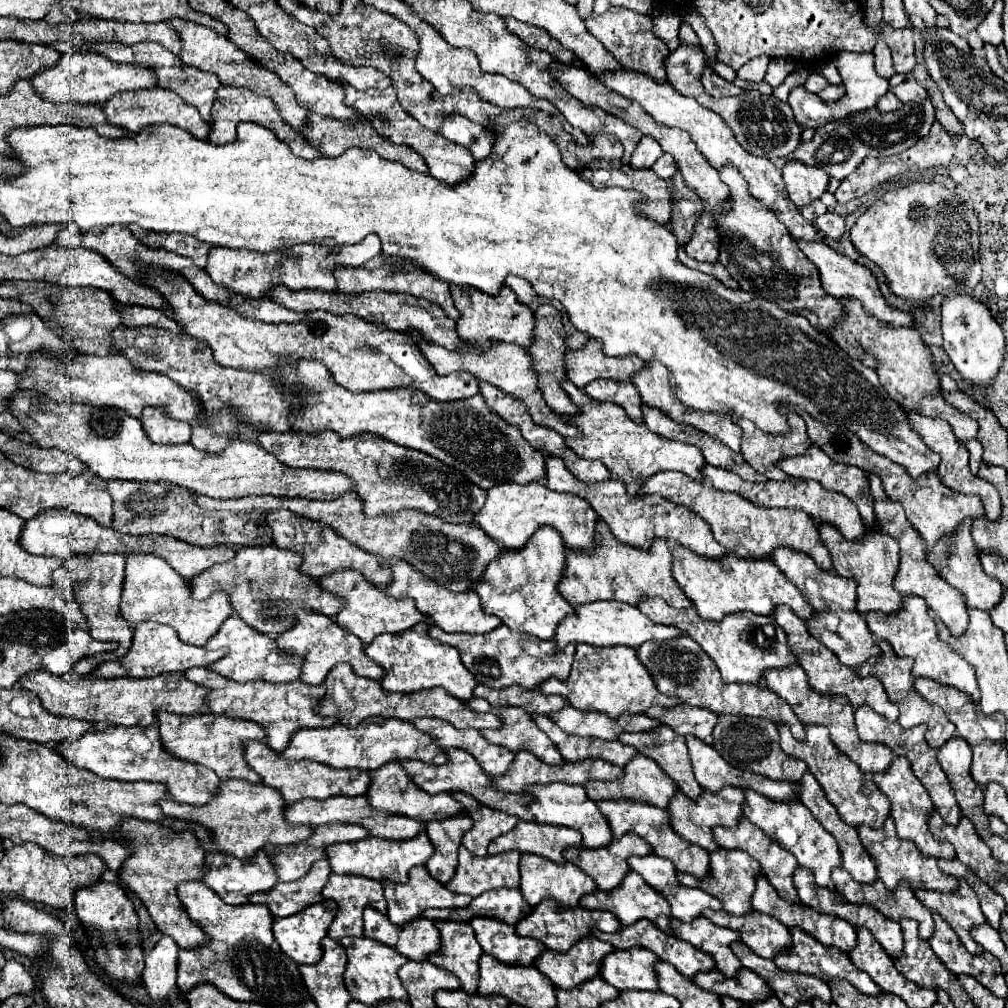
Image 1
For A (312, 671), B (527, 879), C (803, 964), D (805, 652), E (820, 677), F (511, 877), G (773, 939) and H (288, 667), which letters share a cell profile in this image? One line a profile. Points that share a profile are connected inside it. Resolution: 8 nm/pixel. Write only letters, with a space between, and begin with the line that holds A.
A
B
C
D E
F
G
H

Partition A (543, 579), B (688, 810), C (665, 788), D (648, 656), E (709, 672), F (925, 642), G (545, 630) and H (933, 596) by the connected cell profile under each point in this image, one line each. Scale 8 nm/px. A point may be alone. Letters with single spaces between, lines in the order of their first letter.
A G
B
C
D E
F
H

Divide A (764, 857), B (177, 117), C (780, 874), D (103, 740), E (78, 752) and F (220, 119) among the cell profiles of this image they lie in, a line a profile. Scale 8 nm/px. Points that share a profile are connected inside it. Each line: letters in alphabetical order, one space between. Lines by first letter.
A C
B
D E
F

